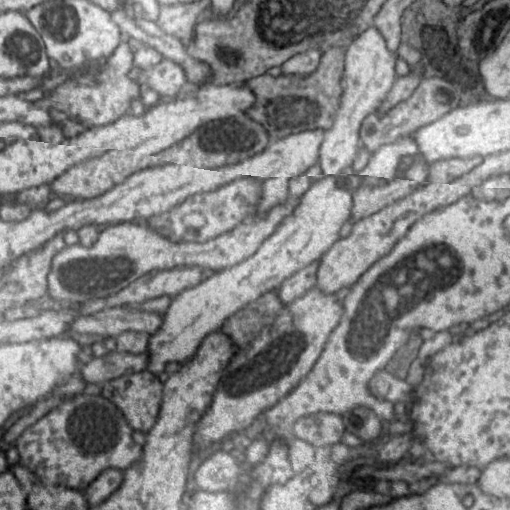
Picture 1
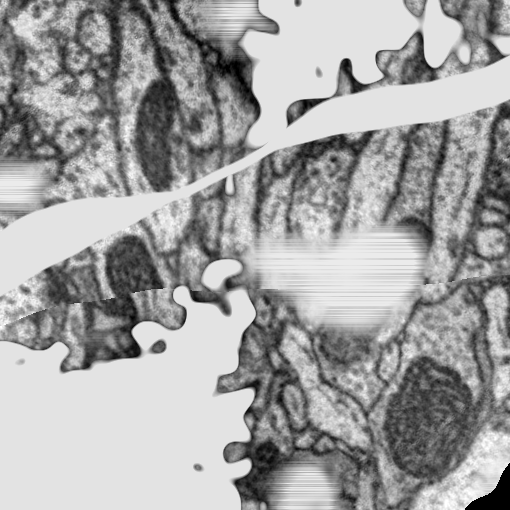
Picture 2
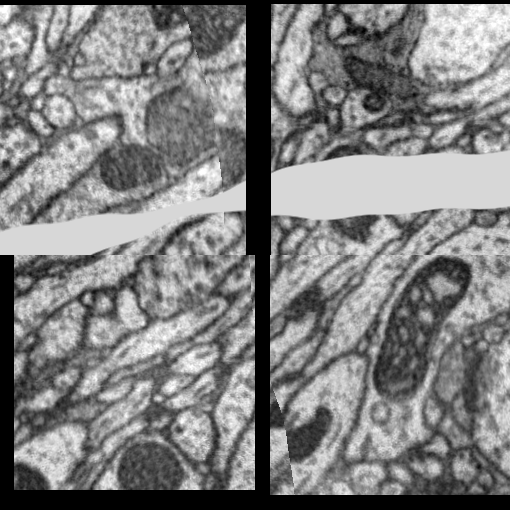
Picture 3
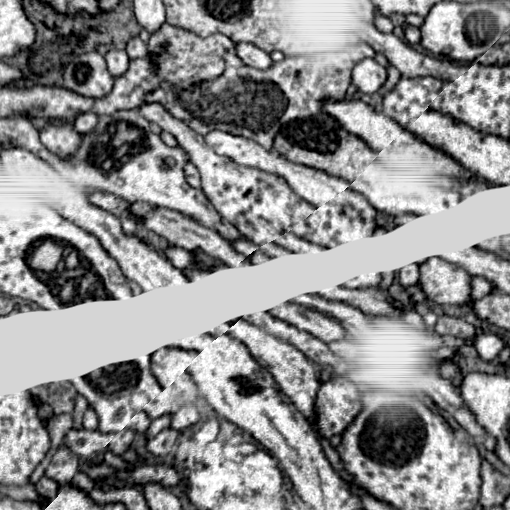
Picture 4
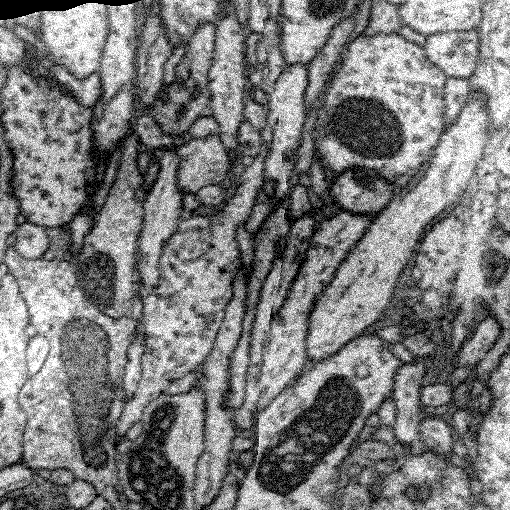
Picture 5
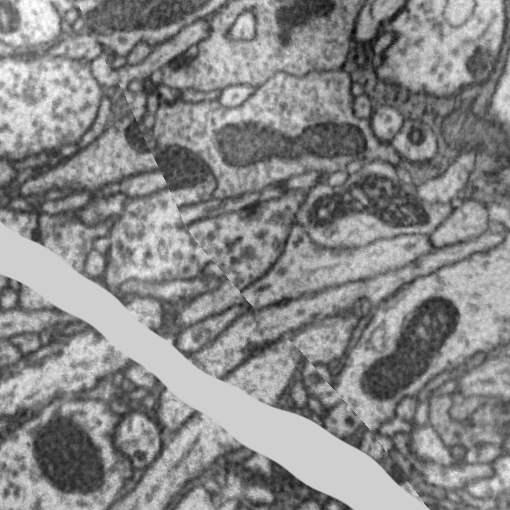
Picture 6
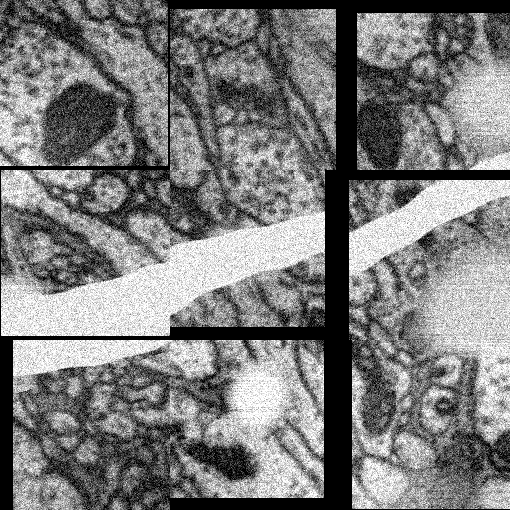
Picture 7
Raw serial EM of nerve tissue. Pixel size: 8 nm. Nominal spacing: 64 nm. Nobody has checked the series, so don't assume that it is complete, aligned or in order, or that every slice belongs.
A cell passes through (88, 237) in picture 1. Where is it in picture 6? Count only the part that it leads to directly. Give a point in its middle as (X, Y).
(94, 268)

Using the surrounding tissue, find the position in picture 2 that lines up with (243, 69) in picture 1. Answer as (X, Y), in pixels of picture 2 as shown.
(415, 317)

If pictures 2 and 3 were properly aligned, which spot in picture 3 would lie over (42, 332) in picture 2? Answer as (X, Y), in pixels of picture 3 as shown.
(476, 345)

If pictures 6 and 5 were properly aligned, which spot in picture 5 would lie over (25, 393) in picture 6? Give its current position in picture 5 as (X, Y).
(296, 95)

